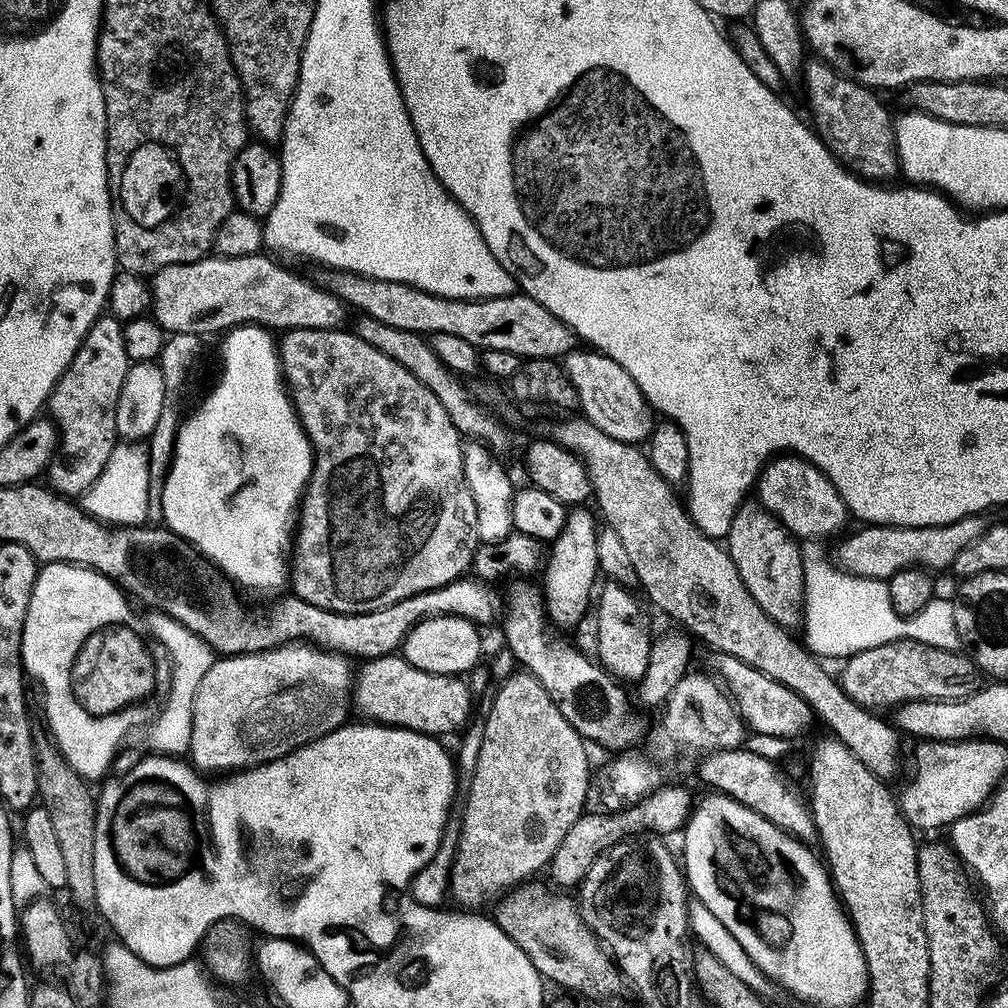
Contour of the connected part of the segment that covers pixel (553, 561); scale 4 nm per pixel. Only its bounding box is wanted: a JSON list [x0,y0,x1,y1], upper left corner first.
[542,506,600,628]

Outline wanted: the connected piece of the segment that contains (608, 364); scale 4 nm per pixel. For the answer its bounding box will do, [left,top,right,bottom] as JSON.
[562,348,654,445]

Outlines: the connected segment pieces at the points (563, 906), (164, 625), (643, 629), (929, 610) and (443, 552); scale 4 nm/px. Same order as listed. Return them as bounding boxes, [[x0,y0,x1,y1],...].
[[492,880,624,1000],[148,618,214,757],[594,582,654,682],[803,555,961,658],[278,327,478,614]]

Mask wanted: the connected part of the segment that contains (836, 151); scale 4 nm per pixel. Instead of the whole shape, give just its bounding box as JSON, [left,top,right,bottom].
[802,58,900,182]

